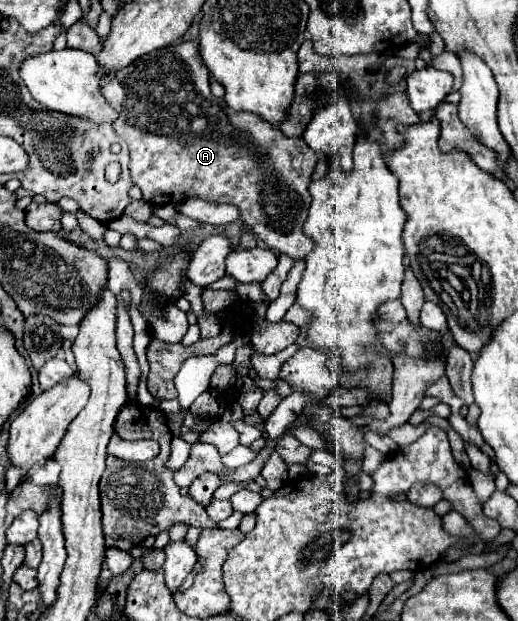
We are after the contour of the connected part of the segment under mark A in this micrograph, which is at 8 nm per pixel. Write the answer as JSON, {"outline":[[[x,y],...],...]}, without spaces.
{"outline":[[[182,41],[140,57],[102,85],[102,97],[118,113],[114,131],[130,149],[130,177],[134,185],[142,189],[142,199],[154,207],[178,205],[190,197],[238,205],[240,219],[268,249],[288,255],[292,261],[306,259],[306,253],[310,253],[314,245],[302,233],[302,225],[312,201],[308,185],[318,155],[304,139],[282,135],[274,125],[254,113],[230,109],[224,99],[210,93],[208,81],[208,69],[198,61],[198,43]]]}

